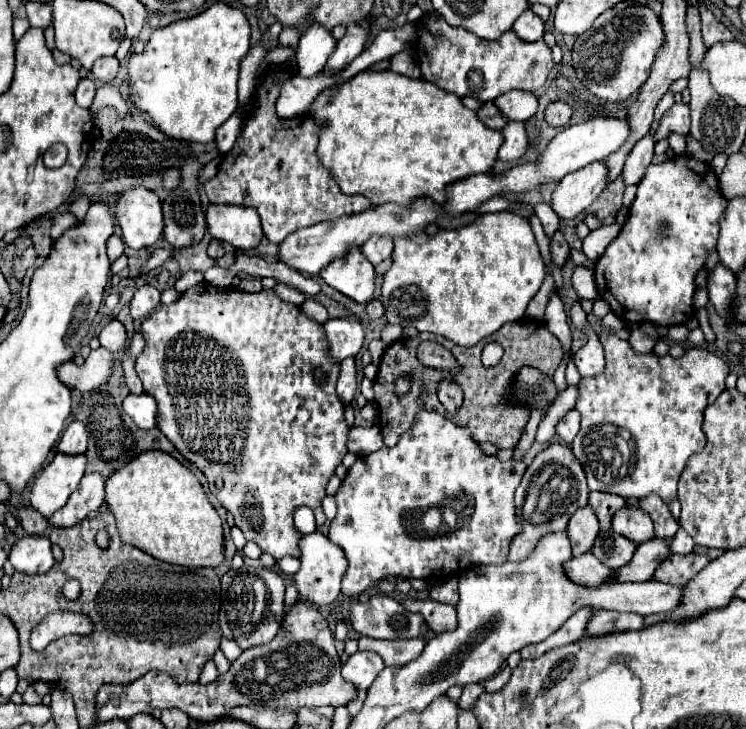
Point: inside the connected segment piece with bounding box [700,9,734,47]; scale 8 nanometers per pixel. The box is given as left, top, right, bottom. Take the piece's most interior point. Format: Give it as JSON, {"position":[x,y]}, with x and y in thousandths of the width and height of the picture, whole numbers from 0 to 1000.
{"position":[956,43]}

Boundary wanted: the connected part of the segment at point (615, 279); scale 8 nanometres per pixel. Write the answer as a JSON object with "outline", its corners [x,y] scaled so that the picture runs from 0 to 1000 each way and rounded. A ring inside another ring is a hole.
{"outline":[[[906,213],[885,226],[871,224],[861,248],[855,251],[853,273],[845,284],[845,295],[831,322],[815,336],[812,347],[799,358],[796,380],[802,402],[812,410],[826,432],[839,440],[853,443],[855,438],[879,446],[912,446],[928,432],[928,405],[930,405],[930,377],[944,364],[946,350],[960,339],[962,331],[962,303],[973,284],[973,273],[965,265],[962,246],[952,226],[933,221],[925,213]]]}

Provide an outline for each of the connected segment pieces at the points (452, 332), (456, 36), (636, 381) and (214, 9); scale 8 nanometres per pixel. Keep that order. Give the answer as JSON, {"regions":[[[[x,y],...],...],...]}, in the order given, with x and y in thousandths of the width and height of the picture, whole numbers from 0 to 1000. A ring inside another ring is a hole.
{"regions":[[[[684,289],[654,292],[638,298],[630,309],[617,314],[587,314],[584,322],[560,317],[558,322],[531,325],[525,364],[512,383],[512,416],[517,424],[517,438],[525,446],[558,449],[563,457],[574,454],[592,460],[611,473],[633,476],[643,465],[665,457],[676,443],[697,440],[710,410],[721,402],[729,380],[732,366],[710,303]]],[[[568,23],[560,37],[560,86],[566,106],[584,119],[611,128],[617,133],[638,133],[643,139],[662,139],[668,130],[684,122],[721,125],[729,119],[743,86],[740,70],[721,53],[716,59],[700,56],[689,43],[673,45],[665,56],[649,56],[635,45],[603,37],[592,23]]],[[[807,454],[802,465],[810,476],[812,501],[804,514],[777,520],[775,525],[772,564],[780,572],[780,586],[767,608],[767,619],[783,641],[791,674],[823,676],[845,687],[879,676],[890,690],[898,690],[906,684],[906,665],[917,635],[925,624],[944,616],[946,602],[941,594],[941,567],[973,534],[971,523],[979,503],[965,490],[938,476],[920,479],[914,490],[882,490],[877,484],[850,484],[842,468],[820,454]]],[[[287,4],[263,23],[228,32],[204,45],[190,73],[174,73],[169,114],[174,117],[177,141],[206,169],[217,182],[231,191],[252,196],[287,193],[290,177],[316,152],[319,144],[319,89],[335,67],[335,34],[327,18],[303,4]]]]}

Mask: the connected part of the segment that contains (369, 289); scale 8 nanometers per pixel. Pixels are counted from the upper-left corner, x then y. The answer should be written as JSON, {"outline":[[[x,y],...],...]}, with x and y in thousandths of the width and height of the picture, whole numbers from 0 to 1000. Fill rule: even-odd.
{"outline":[[[472,339],[466,350],[448,355],[426,374],[442,394],[491,418],[501,402],[501,364],[488,353],[483,339]]]}

